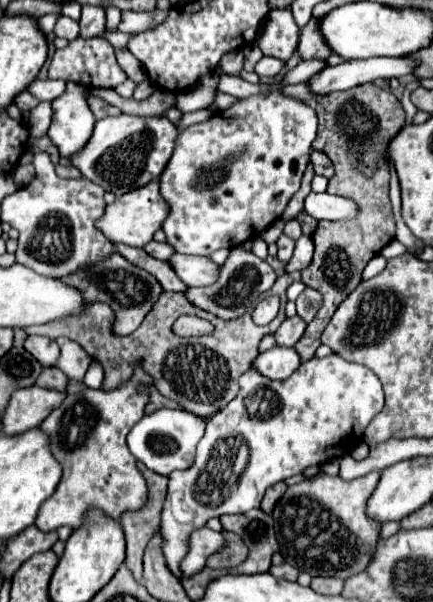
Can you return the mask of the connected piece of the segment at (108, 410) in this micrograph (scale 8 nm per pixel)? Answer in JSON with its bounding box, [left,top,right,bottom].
[36,369,152,531]

